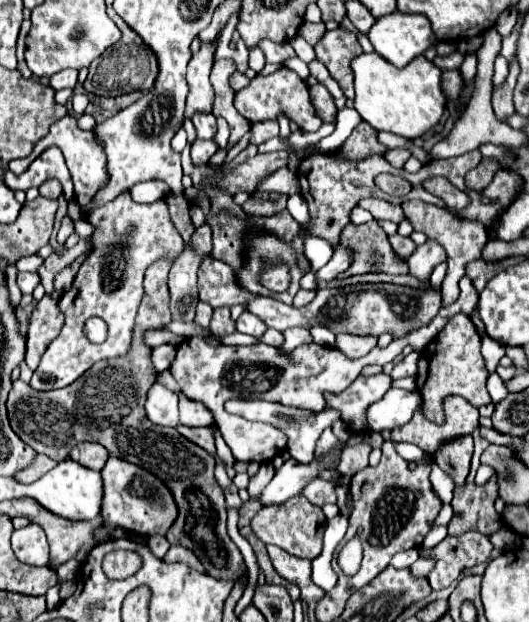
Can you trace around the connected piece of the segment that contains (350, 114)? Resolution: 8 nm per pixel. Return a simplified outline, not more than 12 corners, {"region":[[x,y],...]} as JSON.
{"region":[[343,107],[337,127],[313,147],[333,151],[361,123],[353,107]]}

